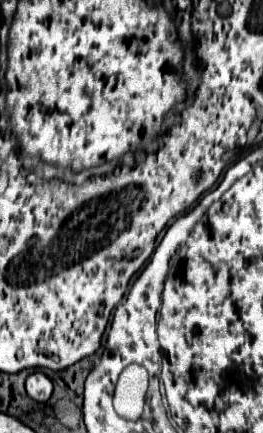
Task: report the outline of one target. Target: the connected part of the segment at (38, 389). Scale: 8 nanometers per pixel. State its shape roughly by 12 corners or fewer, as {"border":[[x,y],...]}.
{"border":[[34,372],[26,378],[26,392],[36,402],[46,402],[52,382]]}

